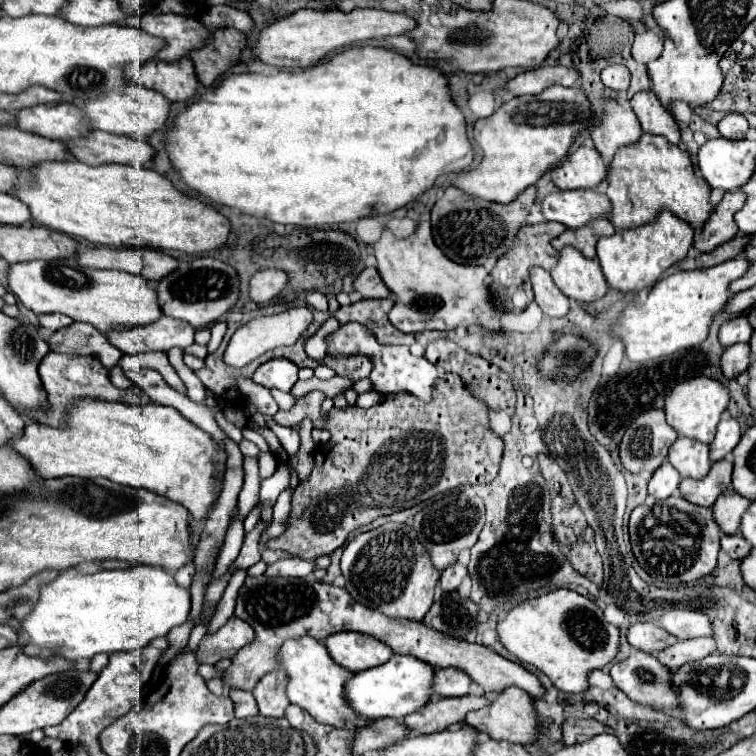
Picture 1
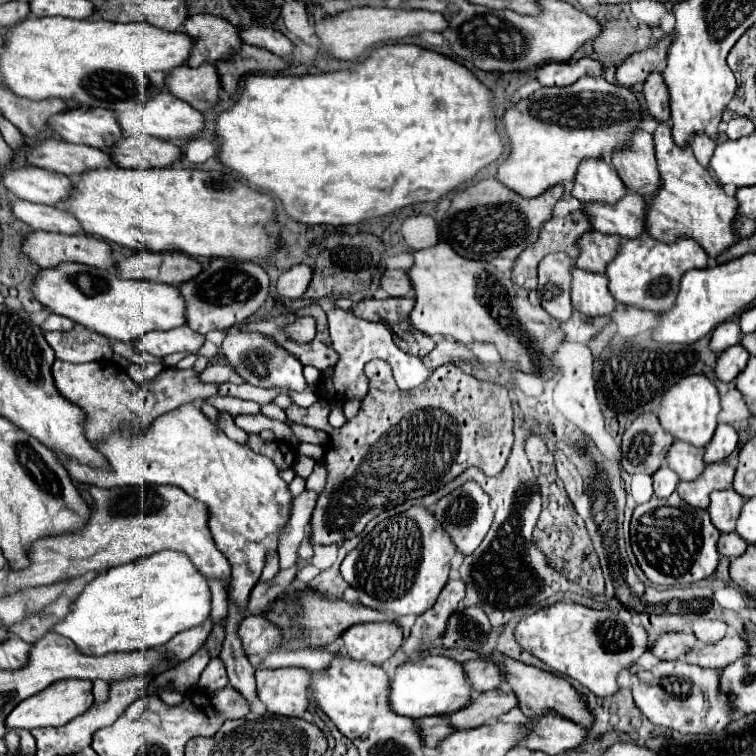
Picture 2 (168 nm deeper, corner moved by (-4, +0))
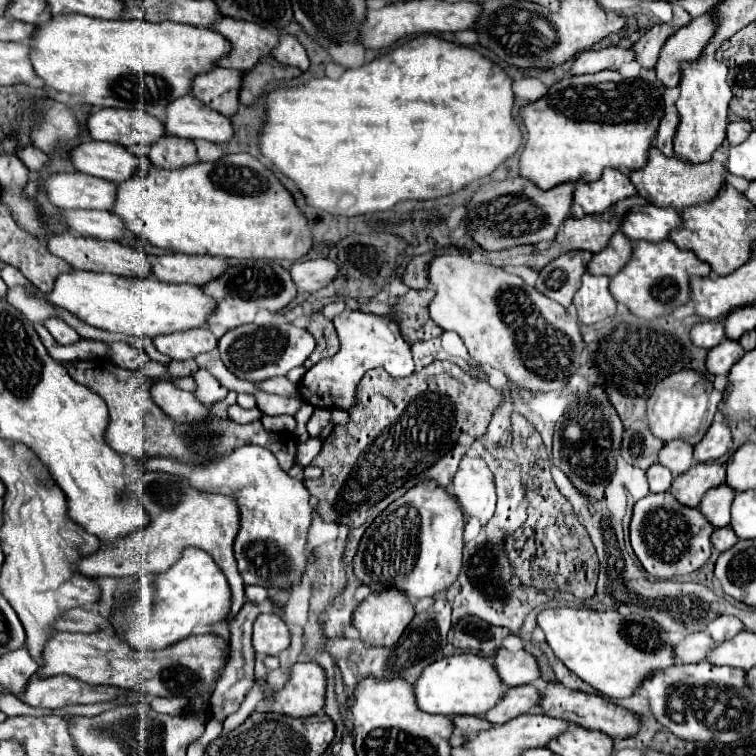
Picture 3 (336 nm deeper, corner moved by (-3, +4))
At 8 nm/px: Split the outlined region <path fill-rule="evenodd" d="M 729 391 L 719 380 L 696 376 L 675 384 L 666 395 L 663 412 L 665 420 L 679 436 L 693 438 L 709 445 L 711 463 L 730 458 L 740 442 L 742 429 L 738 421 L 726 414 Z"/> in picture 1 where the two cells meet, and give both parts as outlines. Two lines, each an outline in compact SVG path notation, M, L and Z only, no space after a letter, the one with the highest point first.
M696 376L675 384L674 389L666 395L663 412L665 420L679 436L693 438L704 444L711 444L717 432L722 415L726 414L729 391L719 380L706 376Z
M728 414L722 415L714 440L709 444L711 463L730 458L740 442L742 429L738 421Z

